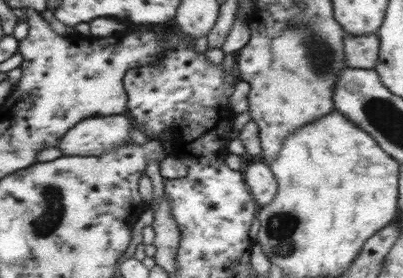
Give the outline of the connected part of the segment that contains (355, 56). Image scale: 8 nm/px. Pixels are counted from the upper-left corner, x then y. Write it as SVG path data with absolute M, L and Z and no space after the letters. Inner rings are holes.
M376 33L344 38L345 66L373 69L379 58L380 40Z

